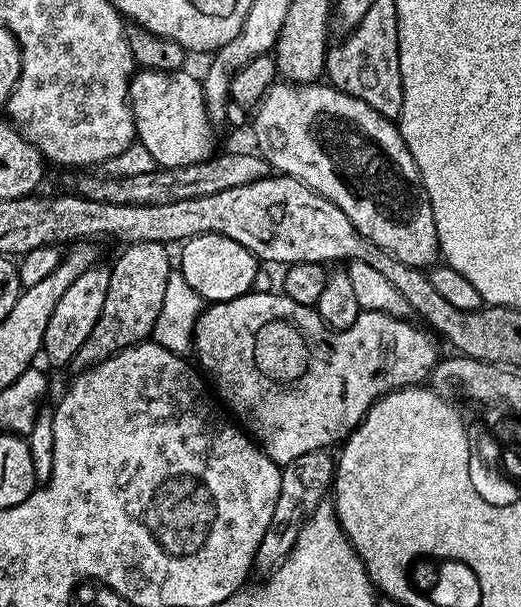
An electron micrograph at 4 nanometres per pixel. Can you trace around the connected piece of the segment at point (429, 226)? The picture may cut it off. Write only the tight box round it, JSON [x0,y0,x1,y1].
[254,82,440,270]

